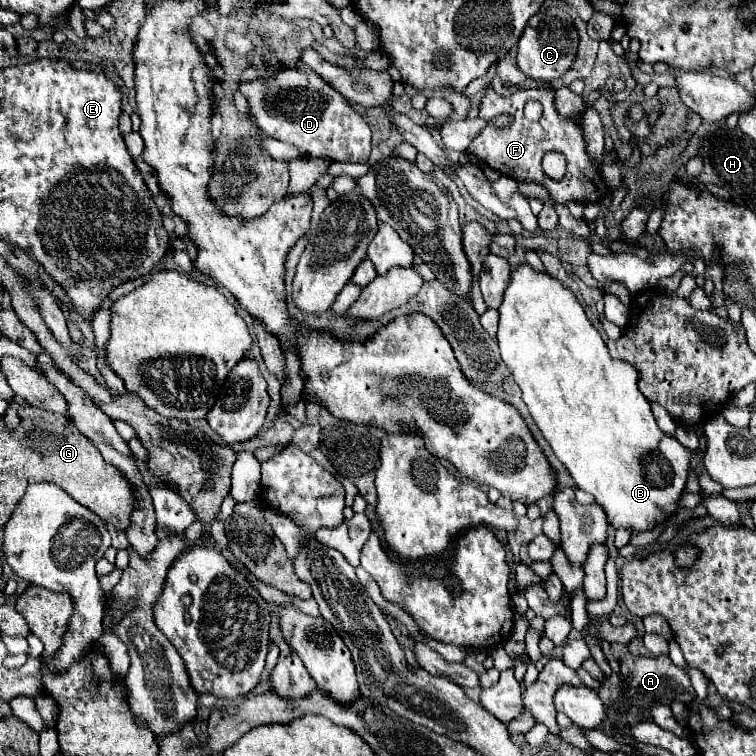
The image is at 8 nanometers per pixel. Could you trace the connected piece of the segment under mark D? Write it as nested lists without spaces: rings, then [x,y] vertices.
[[[290,68],[278,72],[276,76],[268,76],[268,80],[246,80],[240,84],[240,92],[248,100],[248,110],[260,124],[260,130],[266,136],[298,146],[302,152],[310,156],[328,156],[338,162],[366,162],[370,156],[370,128],[366,120],[352,108],[352,104],[340,96],[322,76],[316,72],[302,72],[298,68]]]

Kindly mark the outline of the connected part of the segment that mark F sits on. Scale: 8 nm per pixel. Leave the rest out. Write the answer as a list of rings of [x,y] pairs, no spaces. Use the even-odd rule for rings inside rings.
[[[538,86],[536,88],[518,88],[516,94],[510,94],[510,96],[498,96],[492,88],[488,88],[488,92],[480,104],[480,116],[488,122],[488,126],[472,140],[472,144],[468,146],[468,152],[478,156],[480,160],[484,160],[490,168],[498,170],[504,176],[512,176],[518,182],[528,180],[528,182],[546,186],[550,196],[558,204],[566,204],[570,200],[590,204],[590,202],[598,202],[602,196],[608,194],[608,188],[600,180],[600,174],[594,172],[594,162],[586,154],[586,142],[584,142],[580,124],[560,118],[560,114],[554,108],[554,92],[550,88],[538,88]],[[528,100],[538,100],[544,108],[542,118],[536,122],[530,122],[524,116],[524,104]],[[502,114],[510,114],[510,118],[512,118],[510,128],[500,130],[492,124],[492,120]],[[552,150],[566,154],[568,164],[566,164],[566,172],[564,172],[562,180],[552,180],[542,170],[542,158],[546,152],[552,152]]]

